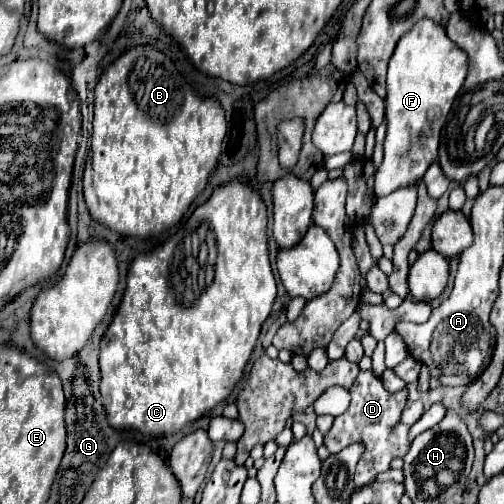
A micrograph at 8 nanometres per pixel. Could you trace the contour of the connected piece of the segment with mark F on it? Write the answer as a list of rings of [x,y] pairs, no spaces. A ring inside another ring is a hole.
[[[418,21],[410,33],[402,35],[398,41],[394,55],[388,63],[388,95],[386,95],[386,141],[384,141],[384,159],[374,177],[374,193],[376,197],[390,195],[392,191],[416,185],[426,169],[438,159],[438,143],[440,143],[440,129],[446,121],[446,113],[452,107],[454,97],[458,95],[464,79],[468,73],[468,57],[462,49],[458,49],[446,35],[444,27],[436,25],[434,21]]]

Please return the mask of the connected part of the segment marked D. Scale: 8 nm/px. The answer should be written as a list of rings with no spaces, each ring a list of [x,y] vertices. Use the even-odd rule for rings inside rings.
[[[362,371],[362,373],[358,373],[354,385],[350,387],[350,395],[352,395],[352,403],[350,403],[348,411],[334,417],[334,425],[326,433],[324,445],[328,447],[328,451],[336,451],[336,449],[340,451],[352,443],[364,445],[364,455],[358,461],[358,467],[354,473],[356,487],[362,487],[364,483],[374,481],[378,473],[388,471],[390,461],[394,457],[404,457],[410,449],[410,439],[408,439],[410,427],[400,425],[400,415],[402,415],[406,399],[408,399],[408,389],[388,393],[382,387],[380,377],[376,377],[372,371]]]

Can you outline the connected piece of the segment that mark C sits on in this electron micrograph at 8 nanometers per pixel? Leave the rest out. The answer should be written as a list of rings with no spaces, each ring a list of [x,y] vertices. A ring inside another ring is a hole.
[[[232,181],[228,185],[216,187],[212,197],[200,205],[198,209],[194,209],[194,213],[188,217],[186,225],[182,227],[182,233],[176,233],[170,241],[166,241],[162,247],[158,247],[156,251],[150,253],[140,253],[128,271],[128,285],[126,285],[126,293],[122,297],[122,303],[118,307],[118,313],[114,315],[110,327],[108,327],[108,335],[104,335],[104,341],[100,345],[100,393],[104,399],[104,409],[106,409],[106,417],[110,421],[110,425],[114,425],[114,429],[128,429],[128,431],[140,431],[144,435],[150,437],[158,437],[158,435],[172,435],[182,431],[188,423],[204,417],[210,409],[214,409],[216,405],[220,405],[222,401],[226,401],[230,397],[230,393],[234,391],[234,387],[242,381],[244,377],[244,367],[254,351],[256,339],[260,335],[262,323],[266,321],[272,303],[278,295],[276,291],[276,279],[272,275],[270,269],[270,261],[268,261],[268,245],[266,245],[266,207],[258,195],[258,191],[254,191],[252,187],[248,187],[242,181]],[[208,257],[208,275],[210,275],[210,283],[208,287],[202,287],[202,261],[206,261]]]

